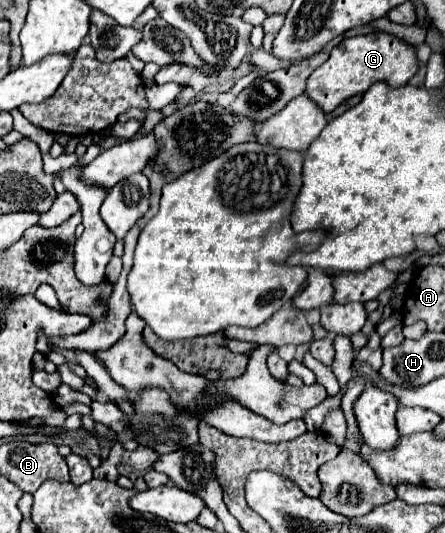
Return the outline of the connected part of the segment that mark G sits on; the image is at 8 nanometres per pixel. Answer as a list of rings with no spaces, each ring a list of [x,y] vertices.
[[[382,31],[372,35],[358,35],[340,41],[330,51],[330,59],[322,63],[316,71],[312,71],[312,75],[308,77],[304,93],[328,115],[344,99],[358,93],[366,93],[372,83],[384,81],[390,87],[402,87],[414,77],[416,71],[418,71],[418,61],[412,45]]]

